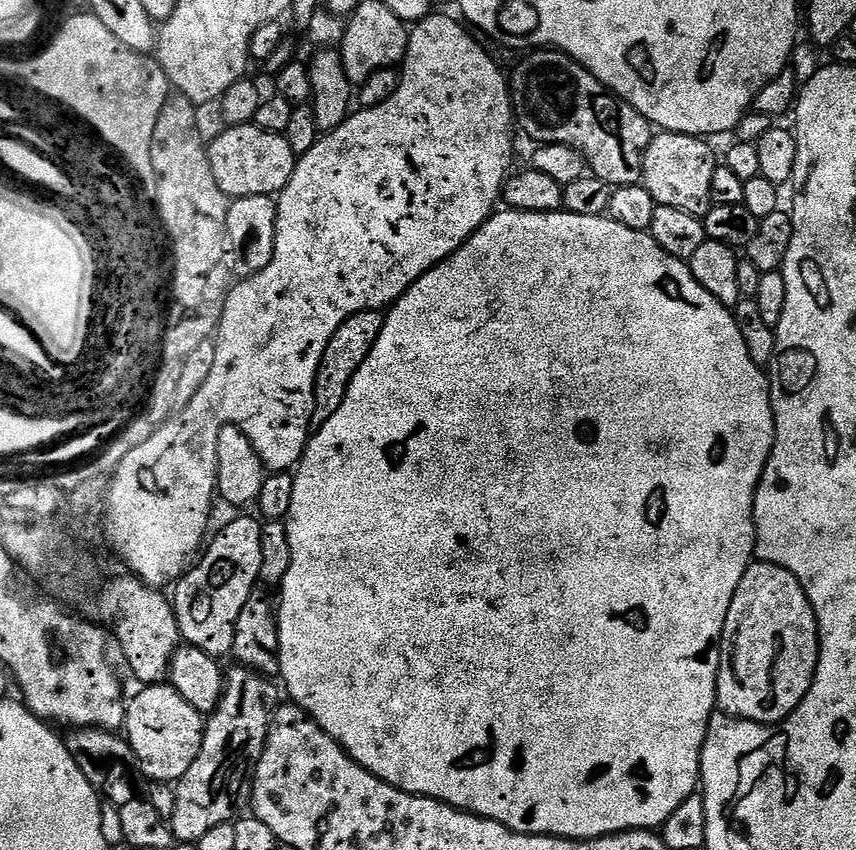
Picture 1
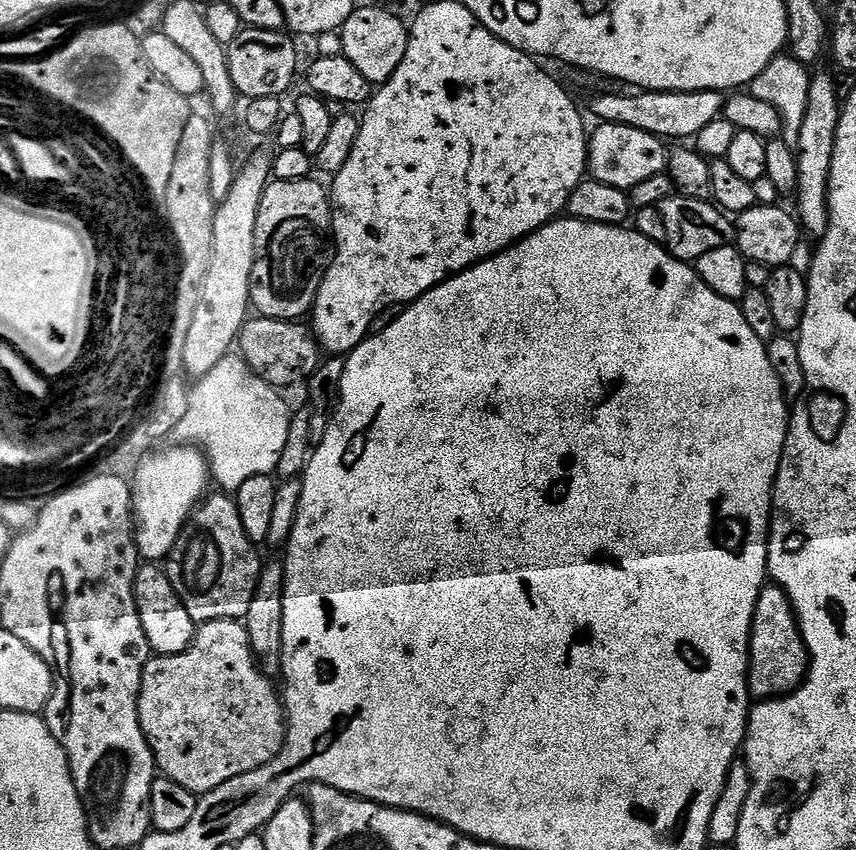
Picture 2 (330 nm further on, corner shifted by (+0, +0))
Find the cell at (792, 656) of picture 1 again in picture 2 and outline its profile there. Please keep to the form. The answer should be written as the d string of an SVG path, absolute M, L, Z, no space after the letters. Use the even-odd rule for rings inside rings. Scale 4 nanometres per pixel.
M766 586L762 594L758 594L758 606L754 606L754 622L752 623L752 637L748 647L748 695L753 701L770 700L795 692L808 674L808 648L800 633L800 624L796 614L792 611L790 598L775 586Z

